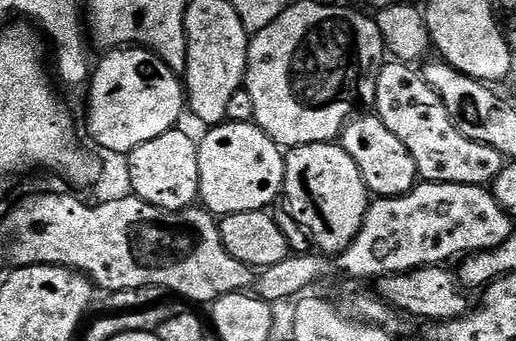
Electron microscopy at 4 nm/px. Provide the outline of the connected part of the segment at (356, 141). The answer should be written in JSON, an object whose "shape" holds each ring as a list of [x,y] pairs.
{"shape":[[[364,113],[353,118],[342,132],[342,146],[346,153],[350,153],[350,157],[354,157],[364,178],[364,184],[368,186],[373,196],[405,195],[407,191],[416,186],[418,176],[414,157],[406,149],[406,145],[402,145],[402,141],[398,141],[398,137],[394,137],[394,133],[386,129],[379,115]]]}

